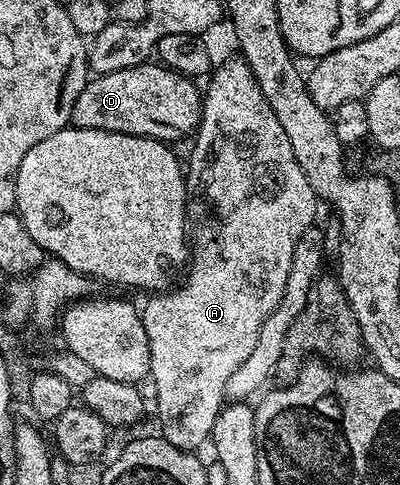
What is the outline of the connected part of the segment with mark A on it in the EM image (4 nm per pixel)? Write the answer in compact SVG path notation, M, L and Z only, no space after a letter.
M234 55L216 66L208 78L203 89L203 100L201 102L201 124L198 125L195 140L192 142L193 150L187 157L187 189L190 194L202 197L207 204L213 208L213 213L217 218L209 221L206 225L201 225L197 229L197 234L191 237L191 256L187 262L189 274L185 277L185 282L176 289L170 288L168 291L158 292L141 309L143 319L143 331L147 331L147 343L151 347L151 367L149 377L153 381L153 389L157 392L157 409L161 412L160 436L170 441L175 447L190 451L200 450L200 445L210 440L215 427L215 419L220 415L227 398L227 379L239 371L239 367L247 360L247 355L255 351L255 343L259 343L259 331L263 331L263 323L267 315L279 307L279 299L283 299L283 287L287 287L287 275L291 275L291 255L295 255L295 243L299 243L299 235L303 231L314 228L317 217L317 205L319 198L307 183L307 175L303 175L303 167L295 159L295 151L291 151L291 142L287 139L287 131L283 131L283 126L279 124L279 119L275 119L275 111L271 111L271 103L263 97L263 91L259 89L259 83L247 65L244 58Z

